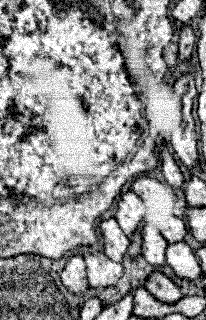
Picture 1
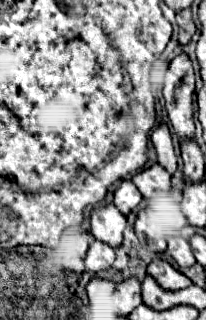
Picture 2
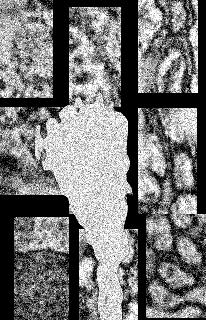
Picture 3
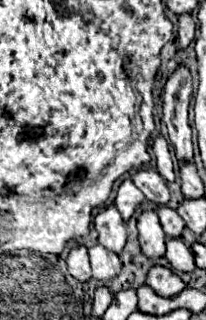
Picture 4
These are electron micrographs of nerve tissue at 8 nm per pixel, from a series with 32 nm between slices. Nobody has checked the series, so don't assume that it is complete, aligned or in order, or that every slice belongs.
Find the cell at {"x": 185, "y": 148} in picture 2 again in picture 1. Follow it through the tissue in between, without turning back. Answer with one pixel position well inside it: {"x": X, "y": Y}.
{"x": 197, "y": 193}

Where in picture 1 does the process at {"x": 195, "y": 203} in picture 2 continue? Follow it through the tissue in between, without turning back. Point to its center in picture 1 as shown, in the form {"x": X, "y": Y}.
{"x": 200, "y": 220}

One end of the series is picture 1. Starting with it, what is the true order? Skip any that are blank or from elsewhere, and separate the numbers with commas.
1, 4, 3, 2

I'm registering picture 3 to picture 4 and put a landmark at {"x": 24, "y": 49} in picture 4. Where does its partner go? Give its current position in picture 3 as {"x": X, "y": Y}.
{"x": 2, "y": 41}

